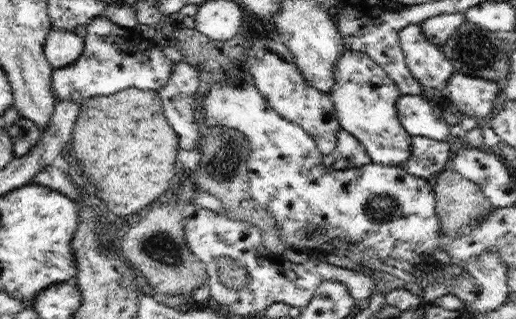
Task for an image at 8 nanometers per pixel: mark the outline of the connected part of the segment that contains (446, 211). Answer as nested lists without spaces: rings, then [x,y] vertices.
[[[445,168],[436,174],[433,190],[435,214],[441,227],[441,236],[448,241],[454,241],[460,236],[461,232],[477,228],[480,224],[483,224],[483,220],[494,210],[480,186],[464,178],[462,174],[452,168]]]

